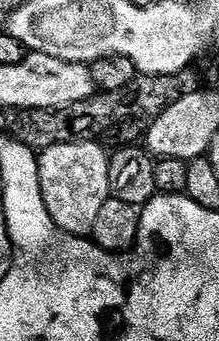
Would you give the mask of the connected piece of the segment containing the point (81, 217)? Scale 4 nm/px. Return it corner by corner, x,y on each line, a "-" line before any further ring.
91,141
52,145
38,155
40,193
44,193
44,205
48,205
52,221
56,221
56,225
64,229
67,236
93,236
96,217
104,201
112,198
108,185
110,155
102,152
100,144
101,142

